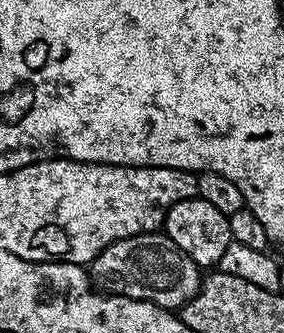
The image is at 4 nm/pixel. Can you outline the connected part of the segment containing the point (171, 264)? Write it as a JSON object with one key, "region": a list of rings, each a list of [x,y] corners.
{"region":[[[166,233],[138,234],[109,244],[90,263],[89,274],[94,285],[108,294],[122,294],[124,299],[156,302],[168,308],[182,307],[197,291],[201,268],[189,256],[182,254]]]}

